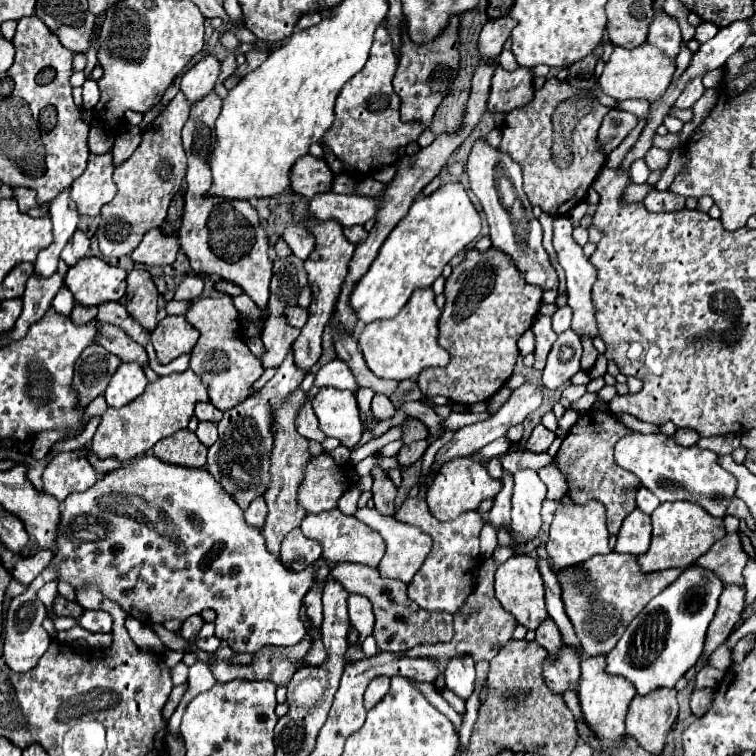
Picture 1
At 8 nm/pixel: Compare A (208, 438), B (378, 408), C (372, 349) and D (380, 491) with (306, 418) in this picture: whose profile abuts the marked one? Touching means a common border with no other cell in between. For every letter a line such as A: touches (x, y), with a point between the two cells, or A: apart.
A: apart
B: apart
C: apart
D: apart

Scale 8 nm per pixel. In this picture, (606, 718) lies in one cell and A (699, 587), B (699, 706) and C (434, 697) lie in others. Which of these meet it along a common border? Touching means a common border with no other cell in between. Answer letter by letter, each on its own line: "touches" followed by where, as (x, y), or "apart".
A: touches (619, 675)
B: apart
C: apart

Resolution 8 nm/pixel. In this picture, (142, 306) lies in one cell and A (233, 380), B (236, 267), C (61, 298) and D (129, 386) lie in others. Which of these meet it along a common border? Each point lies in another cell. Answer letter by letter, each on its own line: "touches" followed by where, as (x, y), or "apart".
A: apart
B: apart
C: apart
D: apart

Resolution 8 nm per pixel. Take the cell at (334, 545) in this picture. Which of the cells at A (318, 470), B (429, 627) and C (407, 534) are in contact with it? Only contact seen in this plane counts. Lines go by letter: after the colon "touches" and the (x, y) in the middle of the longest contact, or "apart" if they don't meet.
A: touches (321, 512)
B: touches (357, 563)
C: touches (376, 532)

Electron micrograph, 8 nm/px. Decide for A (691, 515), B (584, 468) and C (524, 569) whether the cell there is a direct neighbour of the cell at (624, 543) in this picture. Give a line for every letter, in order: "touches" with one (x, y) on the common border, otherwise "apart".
A: touches (650, 537)
B: touches (624, 519)
C: apart

